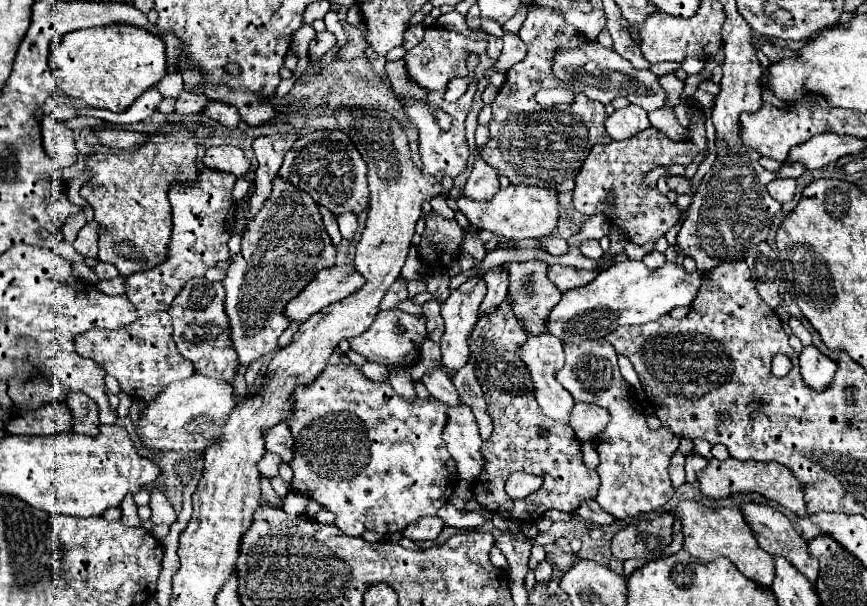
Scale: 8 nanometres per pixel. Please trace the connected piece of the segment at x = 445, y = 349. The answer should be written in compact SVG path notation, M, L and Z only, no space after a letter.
M474 274L462 286L452 290L450 298L442 304L442 318L446 322L446 332L444 332L444 336L440 340L440 348L442 348L442 362L444 362L444 368L448 370L448 374L460 370L470 358L470 350L468 350L468 342L466 340L472 334L472 330L474 330L474 324L478 320L478 308L480 308L484 296L486 296L484 276L482 274Z

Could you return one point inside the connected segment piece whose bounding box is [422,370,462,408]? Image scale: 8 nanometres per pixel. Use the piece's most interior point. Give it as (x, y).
(440, 386)

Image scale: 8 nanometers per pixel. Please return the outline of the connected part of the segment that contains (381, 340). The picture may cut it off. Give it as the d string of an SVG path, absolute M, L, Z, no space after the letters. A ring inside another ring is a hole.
M382 310L378 312L374 324L362 334L362 336L356 336L356 338L350 338L350 348L358 354L362 354L368 362L378 362L378 364L384 364L384 366L406 366L408 364L408 358L410 354L418 352L426 340L428 332L426 332L426 316L420 314L420 316L414 316L414 314L408 314L408 312L402 312L402 310ZM396 322L400 322L402 326L406 326L406 332L400 334L398 328L396 328Z

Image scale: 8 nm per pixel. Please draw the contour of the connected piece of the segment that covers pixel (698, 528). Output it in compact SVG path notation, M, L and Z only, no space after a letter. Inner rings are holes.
M684 500L672 510L672 516L676 516L682 522L684 550L690 552L694 558L698 558L700 562L712 562L718 556L726 556L746 578L770 588L774 580L774 560L768 552L758 548L756 538L752 536L750 526L746 524L738 506L706 508L696 500Z

